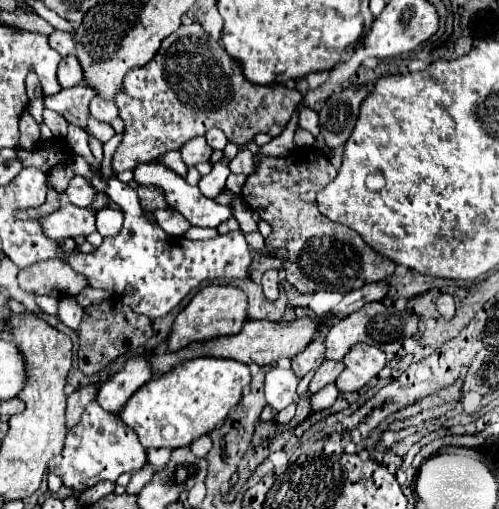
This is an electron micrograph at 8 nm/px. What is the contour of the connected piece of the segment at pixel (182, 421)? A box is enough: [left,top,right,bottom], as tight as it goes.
[120,357,250,447]

